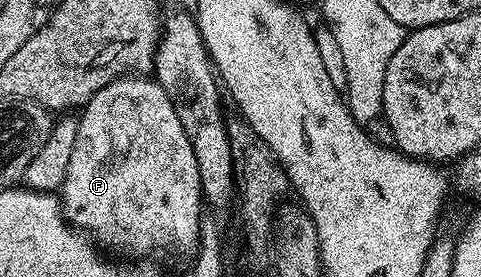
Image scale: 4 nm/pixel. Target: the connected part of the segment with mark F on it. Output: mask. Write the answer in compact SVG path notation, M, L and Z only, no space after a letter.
M152 76L116 77L83 106L77 122L75 151L71 151L71 163L67 166L67 179L63 179L59 190L59 200L70 225L88 231L102 246L134 253L137 256L134 258L141 259L144 253L153 253L156 249L174 249L188 255L197 249L203 194L195 151L191 139L187 139L187 131L183 131L183 123L179 123L179 115L175 115L167 91Z

